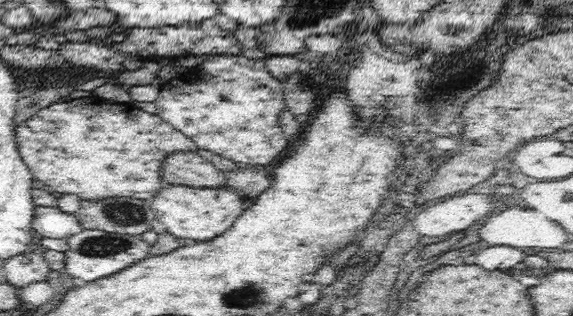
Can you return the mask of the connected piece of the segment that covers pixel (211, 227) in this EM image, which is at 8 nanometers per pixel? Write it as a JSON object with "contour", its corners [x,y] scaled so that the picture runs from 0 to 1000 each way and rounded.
{"contour":[[[293,585],[262,633],[269,684],[284,706],[290,731],[328,763],[368,763],[393,737],[431,661],[426,623],[405,595],[347,595],[323,585]]]}

